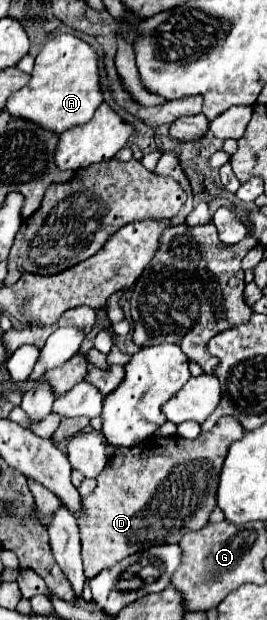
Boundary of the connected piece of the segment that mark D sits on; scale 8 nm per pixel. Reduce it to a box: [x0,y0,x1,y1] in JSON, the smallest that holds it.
[78,417,242,579]

